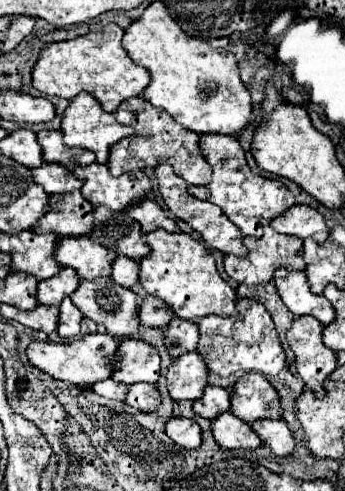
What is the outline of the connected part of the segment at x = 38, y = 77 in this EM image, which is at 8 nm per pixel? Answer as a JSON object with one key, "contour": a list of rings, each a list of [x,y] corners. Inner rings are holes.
{"contour":[[[109,23],[99,31],[91,31],[71,41],[45,43],[31,71],[33,87],[43,95],[57,95],[65,99],[73,99],[81,91],[87,91],[101,103],[103,111],[115,111],[121,101],[143,93],[143,89],[149,85],[149,71],[135,65],[121,47],[123,33],[125,31],[119,25]]]}

